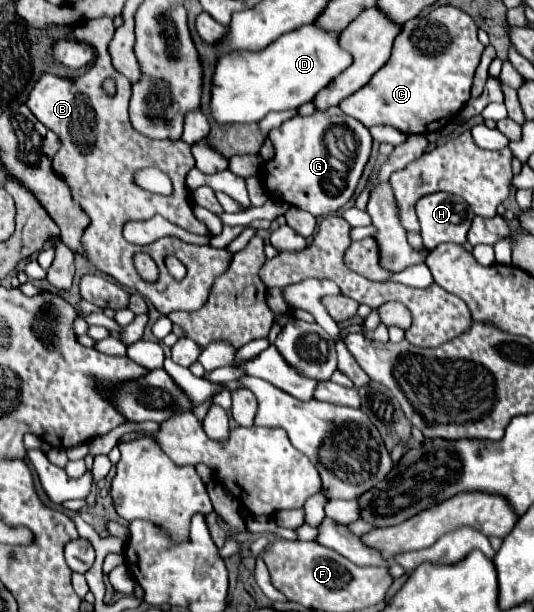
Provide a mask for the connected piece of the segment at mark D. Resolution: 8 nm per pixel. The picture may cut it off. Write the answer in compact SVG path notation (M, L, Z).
M314 24L282 34L262 54L242 58L220 58L212 74L210 114L218 124L248 124L262 120L268 112L294 110L326 88L350 66L350 54L338 48L338 34L320 30Z

